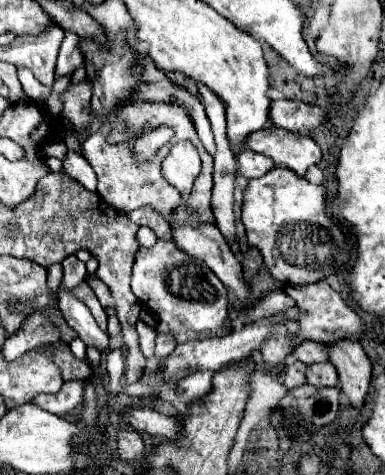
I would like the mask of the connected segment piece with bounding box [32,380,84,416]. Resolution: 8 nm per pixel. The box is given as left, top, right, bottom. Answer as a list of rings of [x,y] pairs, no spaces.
[[[70,380],[64,382],[58,394],[40,394],[32,402],[52,414],[68,414],[74,408],[82,404],[82,392],[84,392],[84,382],[82,380]]]

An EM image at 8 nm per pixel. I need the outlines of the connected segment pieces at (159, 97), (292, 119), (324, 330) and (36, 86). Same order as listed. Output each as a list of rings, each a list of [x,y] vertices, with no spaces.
[[[142,56],[142,82],[150,84],[150,86],[138,86],[136,90],[136,98],[134,102],[146,100],[146,102],[166,102],[166,104],[176,104],[180,108],[184,108],[184,112],[192,118],[194,128],[198,130],[198,136],[204,144],[204,148],[214,154],[216,146],[214,146],[214,138],[212,138],[212,130],[210,130],[210,122],[206,118],[204,106],[200,104],[200,100],[196,96],[192,96],[188,90],[176,86],[160,68],[156,68],[154,60],[150,56]]]
[[[274,100],[268,108],[268,118],[278,128],[290,132],[310,132],[326,122],[326,110],[298,100]]]
[[[326,280],[314,282],[314,284],[304,284],[304,286],[286,286],[286,294],[296,300],[296,306],[304,316],[298,320],[298,330],[294,334],[294,342],[300,344],[304,340],[314,340],[322,344],[332,344],[334,340],[342,340],[348,336],[358,336],[364,332],[362,320],[358,314],[346,306],[346,302],[340,298],[338,292],[334,292]]]
[[[16,68],[18,70],[18,80],[20,80],[20,84],[22,84],[22,88],[24,88],[24,92],[32,98],[32,100],[36,100],[40,94],[50,94],[50,90],[48,88],[44,88],[34,76],[32,76],[32,72],[28,70],[28,68]]]

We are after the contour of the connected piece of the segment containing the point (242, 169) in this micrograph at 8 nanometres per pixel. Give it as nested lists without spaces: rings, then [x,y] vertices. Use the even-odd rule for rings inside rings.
[[[244,150],[238,156],[238,174],[244,176],[244,178],[248,178],[248,180],[264,176],[270,168],[272,168],[272,160],[268,160],[266,156],[260,156],[256,152]]]

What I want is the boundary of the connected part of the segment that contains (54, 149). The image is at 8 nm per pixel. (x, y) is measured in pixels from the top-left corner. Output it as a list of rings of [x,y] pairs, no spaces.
[[[48,141],[43,144],[43,151],[48,157],[56,157],[64,160],[67,152],[67,146],[64,141]]]

